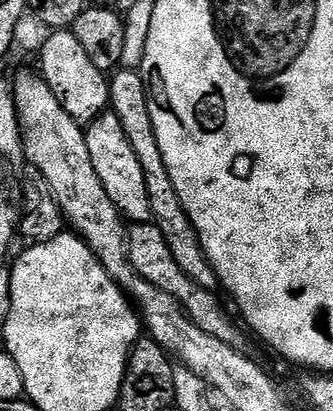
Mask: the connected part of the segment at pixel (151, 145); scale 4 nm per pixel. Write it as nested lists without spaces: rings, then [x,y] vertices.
[[[118,68],[109,77],[109,109],[119,115],[119,123],[123,123],[123,131],[143,167],[143,179],[147,179],[147,199],[151,203],[152,224],[157,225],[159,231],[163,231],[163,239],[167,247],[171,247],[175,263],[179,263],[179,267],[183,267],[183,271],[187,271],[187,275],[191,275],[191,279],[195,279],[199,287],[216,290],[219,285],[217,273],[203,251],[199,235],[175,191],[175,183],[171,183],[167,163],[163,163],[163,151],[159,151],[159,139],[155,139],[155,127],[151,123],[145,81],[136,68],[125,68]]]

